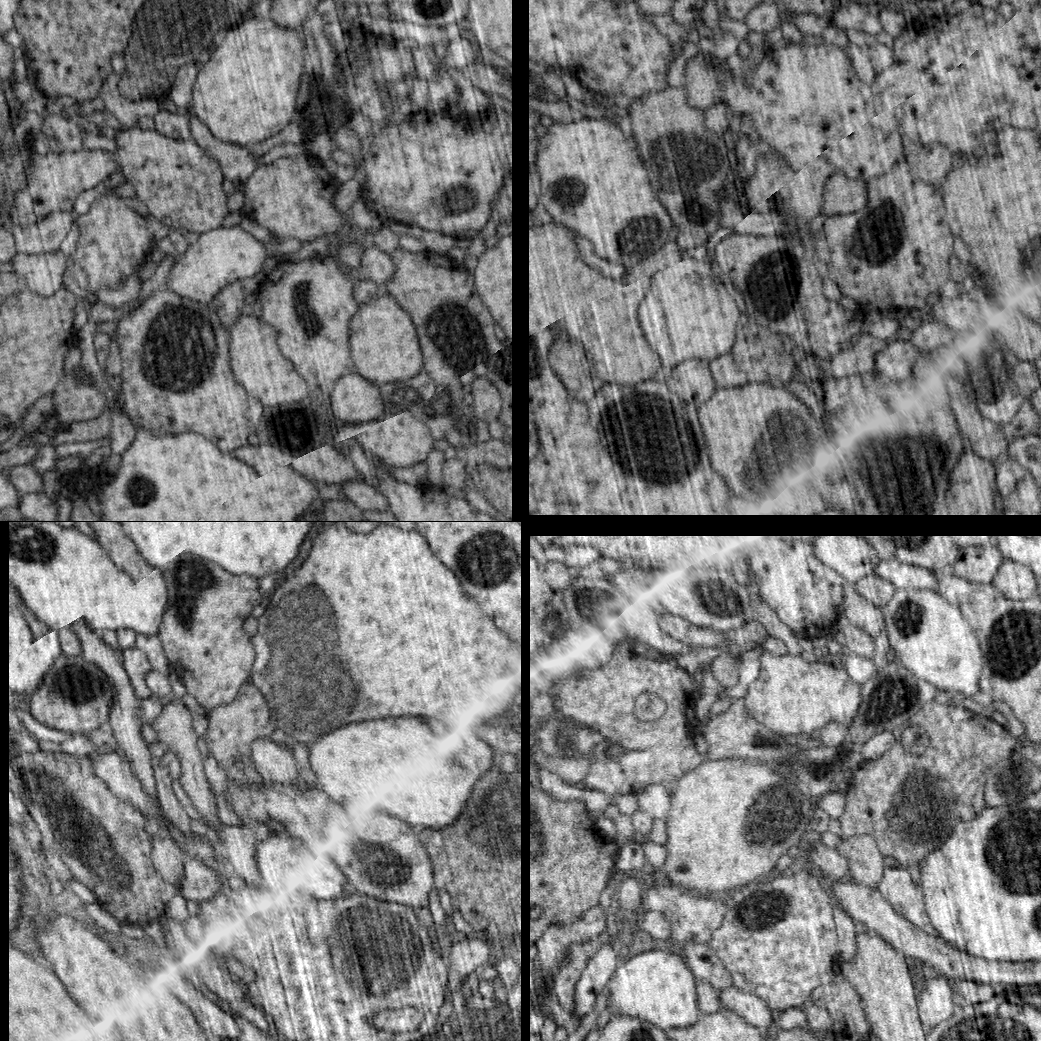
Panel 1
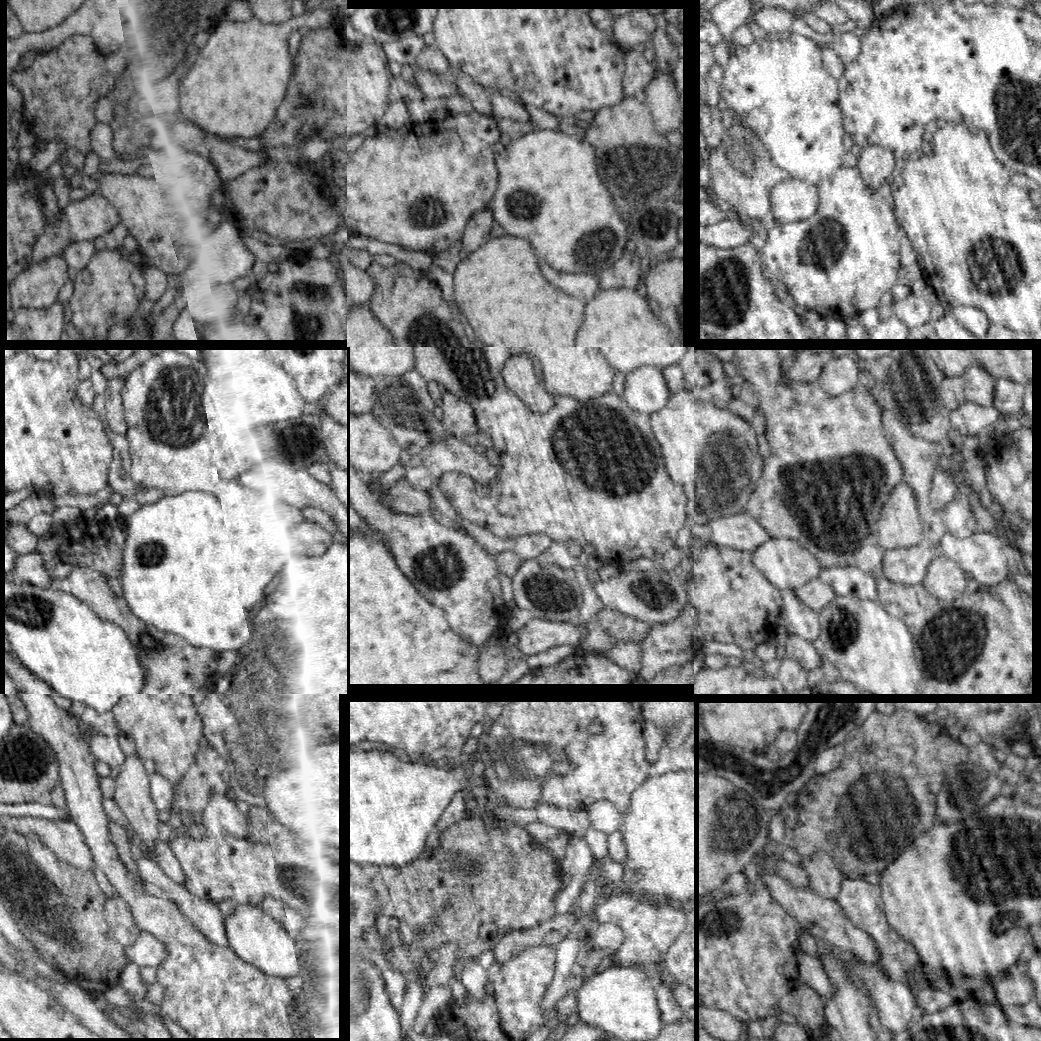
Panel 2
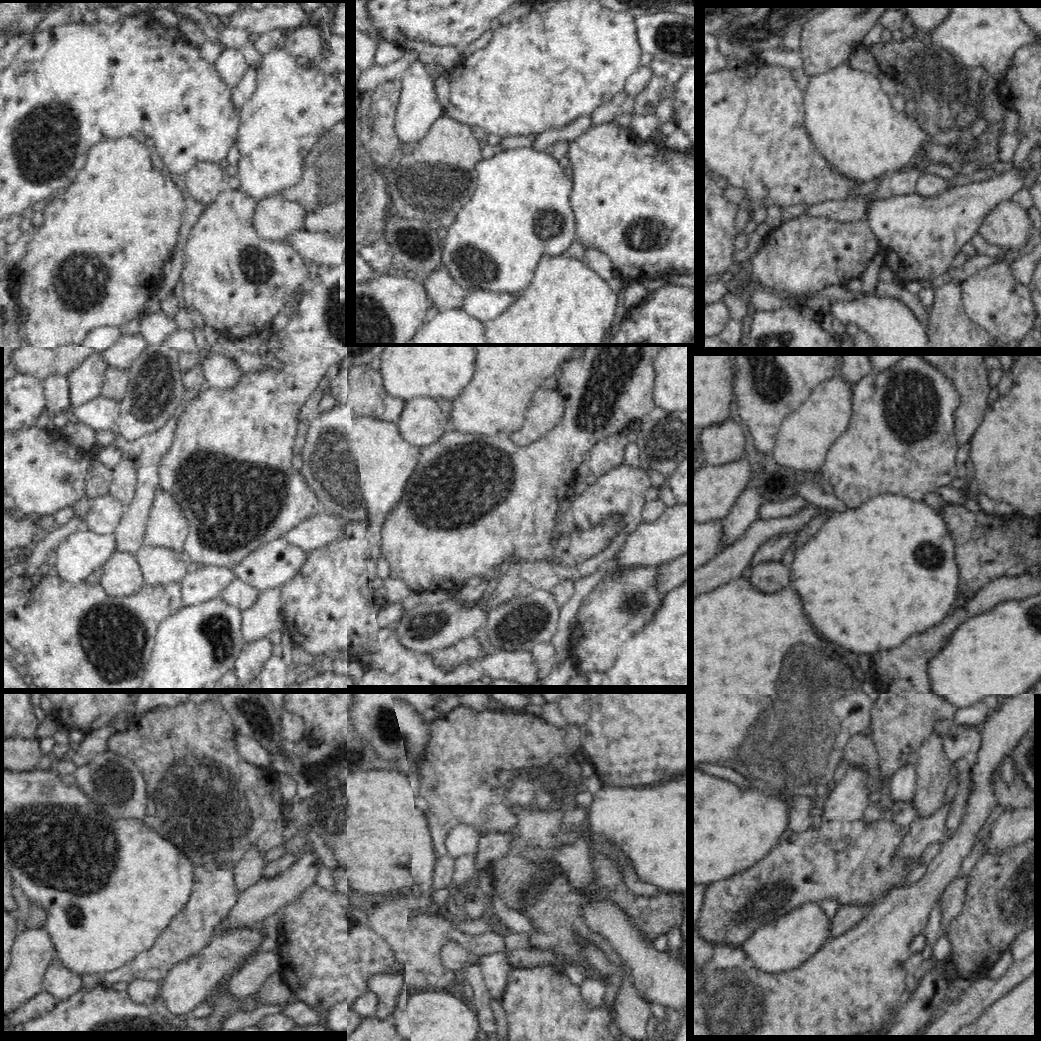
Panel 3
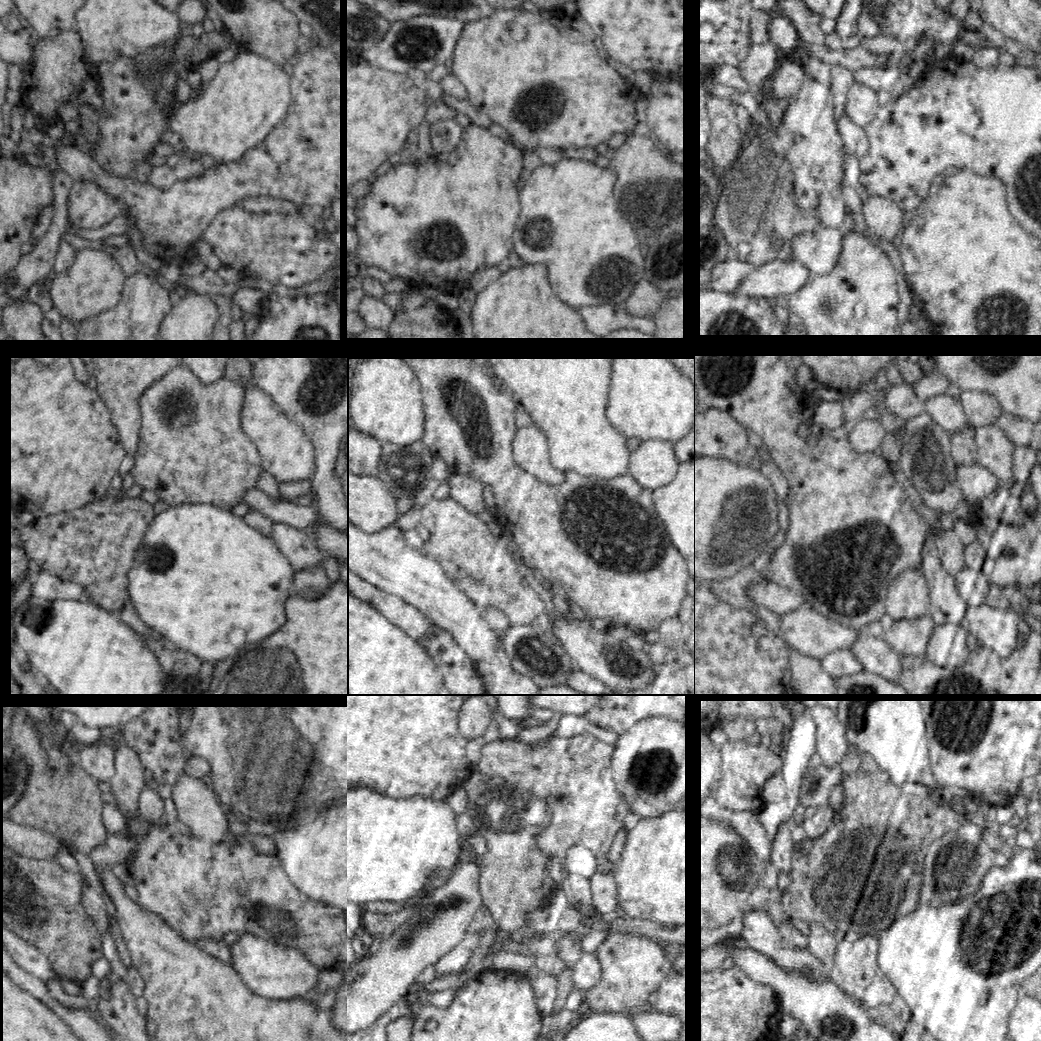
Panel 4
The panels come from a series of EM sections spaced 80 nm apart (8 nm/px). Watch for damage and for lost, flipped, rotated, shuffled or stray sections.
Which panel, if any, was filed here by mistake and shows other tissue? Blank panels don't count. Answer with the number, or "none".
none

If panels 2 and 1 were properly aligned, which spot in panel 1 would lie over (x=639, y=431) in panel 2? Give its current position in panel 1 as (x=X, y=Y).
(x=692, y=422)

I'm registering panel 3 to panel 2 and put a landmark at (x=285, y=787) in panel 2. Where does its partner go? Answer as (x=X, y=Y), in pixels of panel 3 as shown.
(x=778, y=808)

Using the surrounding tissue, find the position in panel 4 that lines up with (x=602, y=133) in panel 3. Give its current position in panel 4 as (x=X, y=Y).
(x=481, y=142)

